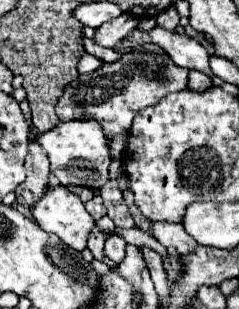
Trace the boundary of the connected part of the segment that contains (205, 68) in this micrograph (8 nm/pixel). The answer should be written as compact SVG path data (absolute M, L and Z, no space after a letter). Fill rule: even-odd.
M153 28L149 32L133 30L119 46L115 46L115 50L129 52L131 48L137 48L145 42L159 44L177 66L187 68L187 70L199 70L207 74L209 78L213 78L213 72L209 70L209 52L197 40L177 34L177 32L167 32L161 28Z

